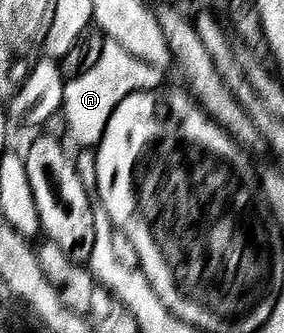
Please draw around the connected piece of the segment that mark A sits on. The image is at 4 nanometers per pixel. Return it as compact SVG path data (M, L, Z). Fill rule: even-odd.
M105 40L102 55L90 71L71 78L64 86L62 118L68 124L68 133L80 149L96 149L110 123L110 115L131 93L147 93L161 88L165 74L144 61L139 61L126 47L116 41Z

